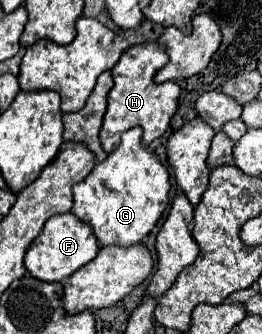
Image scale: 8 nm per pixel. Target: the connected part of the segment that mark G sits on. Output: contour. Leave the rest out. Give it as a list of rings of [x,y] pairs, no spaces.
[[[140,128],[126,130],[122,134],[122,144],[74,186],[74,204],[70,212],[92,228],[100,246],[134,246],[142,242],[168,204],[168,170],[152,150],[140,144],[140,136]]]

